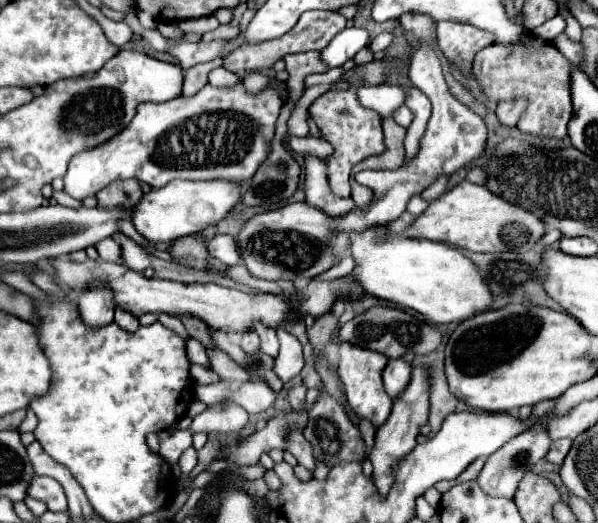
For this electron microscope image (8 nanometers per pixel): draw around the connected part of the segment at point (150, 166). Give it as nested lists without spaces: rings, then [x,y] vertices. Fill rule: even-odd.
[[[242,82],[230,86],[230,88],[216,88],[212,84],[206,84],[200,92],[194,96],[178,96],[168,102],[144,102],[140,104],[136,116],[124,128],[124,132],[110,138],[106,144],[100,144],[94,150],[86,150],[76,154],[70,160],[68,172],[64,176],[66,192],[72,198],[86,198],[94,196],[98,190],[106,188],[114,180],[128,180],[136,178],[140,182],[146,182],[152,188],[162,188],[170,180],[228,180],[236,184],[244,184],[254,176],[258,166],[266,160],[270,152],[270,144],[274,138],[274,128],[278,114],[284,106],[282,92],[274,88],[272,84],[264,86],[258,94],[250,94]],[[240,126],[240,136],[232,134]]]

